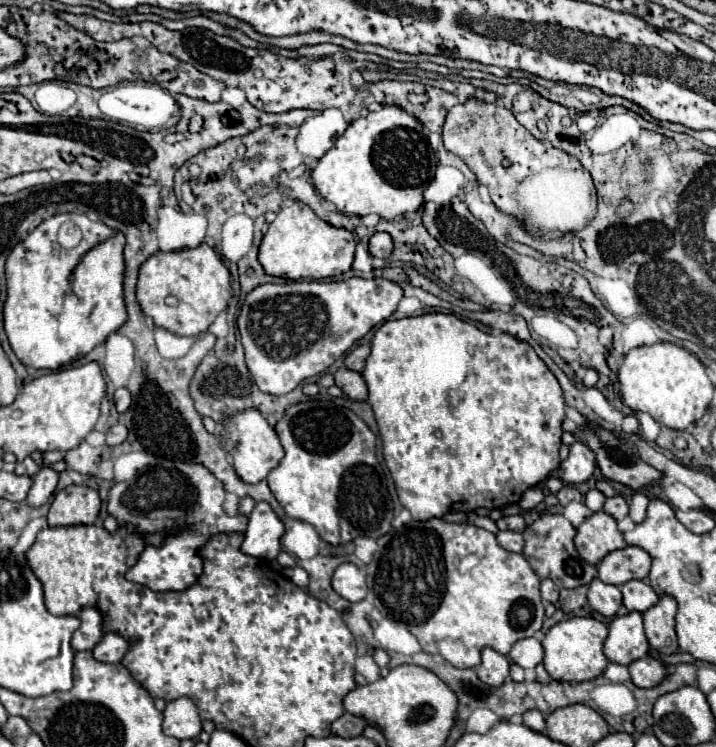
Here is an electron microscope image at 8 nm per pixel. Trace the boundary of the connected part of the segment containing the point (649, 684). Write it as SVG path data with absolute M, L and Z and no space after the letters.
M650 656L640 658L636 662L630 662L628 672L630 672L632 684L638 686L638 688L654 688L668 674L666 666L662 662L658 662L658 660L654 660L654 658L650 658Z

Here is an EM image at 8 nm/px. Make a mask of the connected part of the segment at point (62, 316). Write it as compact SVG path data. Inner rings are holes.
M56 214L44 220L26 240L18 242L8 256L6 262L6 280L8 280L8 298L4 302L4 330L8 342L24 366L58 370L88 352L100 346L112 332L116 332L126 322L126 306L124 306L123 280L124 236L116 232L110 238L92 238L90 226L104 226L100 222L92 222L84 214ZM72 220L82 230L82 242L66 250L58 244L56 234L62 222Z

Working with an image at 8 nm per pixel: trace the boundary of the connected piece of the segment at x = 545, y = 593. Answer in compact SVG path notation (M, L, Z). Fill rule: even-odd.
M544 578L544 580L542 580L542 584L540 584L542 600L556 604L556 602L558 602L558 592L560 592L560 588L558 588L550 578Z

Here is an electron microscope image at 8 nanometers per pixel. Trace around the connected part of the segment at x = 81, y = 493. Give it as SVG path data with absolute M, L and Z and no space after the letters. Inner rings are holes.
M66 486L60 490L48 510L48 526L94 524L100 512L98 492L88 486Z

